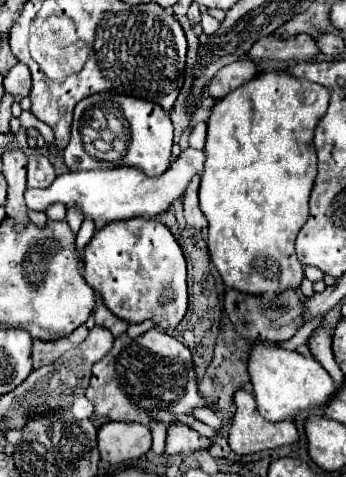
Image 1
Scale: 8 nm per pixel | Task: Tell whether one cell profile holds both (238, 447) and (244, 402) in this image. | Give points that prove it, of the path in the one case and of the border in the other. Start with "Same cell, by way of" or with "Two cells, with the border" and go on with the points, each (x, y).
Same cell, by way of (237, 444)

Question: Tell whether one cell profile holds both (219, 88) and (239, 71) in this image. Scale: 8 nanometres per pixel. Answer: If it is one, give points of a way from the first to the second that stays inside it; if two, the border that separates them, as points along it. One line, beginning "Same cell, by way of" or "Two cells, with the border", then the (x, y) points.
Same cell, by way of (227, 77)

